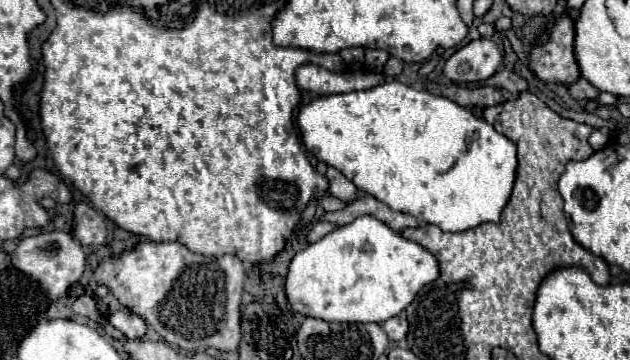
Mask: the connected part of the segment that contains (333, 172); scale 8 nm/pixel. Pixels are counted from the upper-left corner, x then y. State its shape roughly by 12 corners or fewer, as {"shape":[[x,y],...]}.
{"shape":[[328,168],[330,194],[350,202],[356,198],[356,186],[336,168]]}

